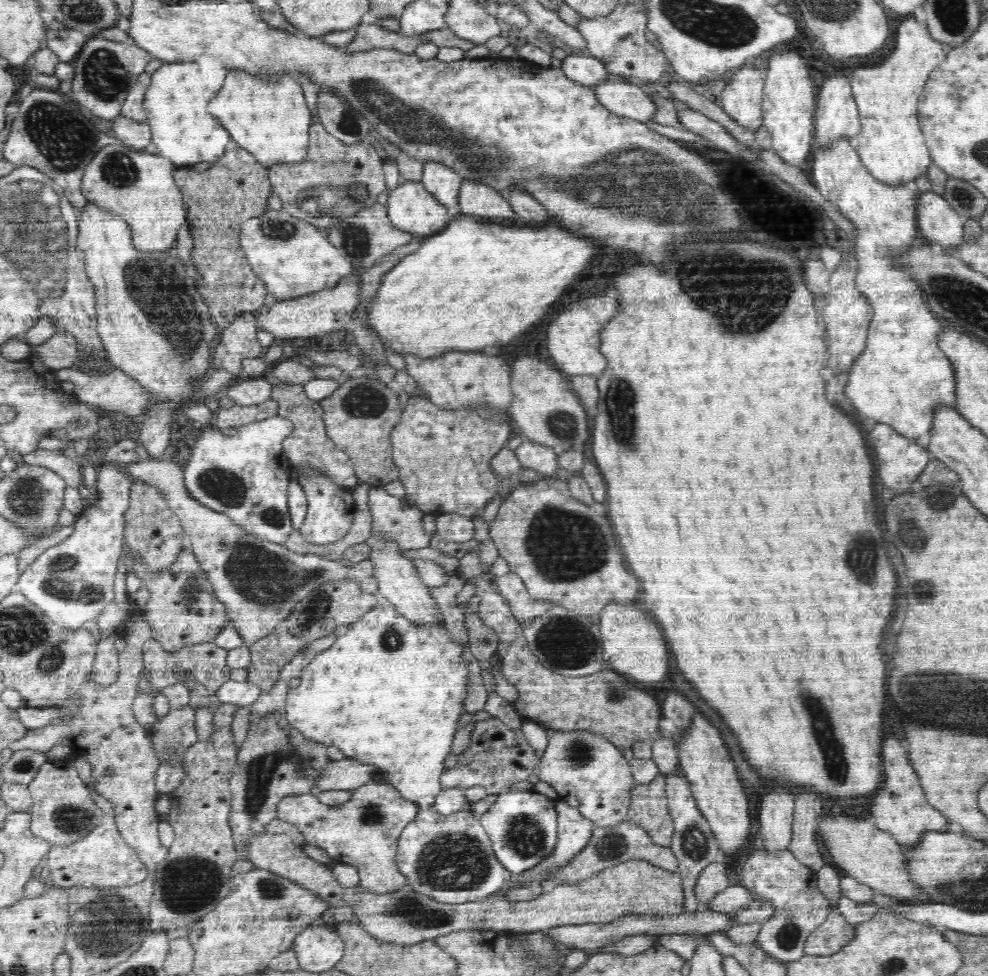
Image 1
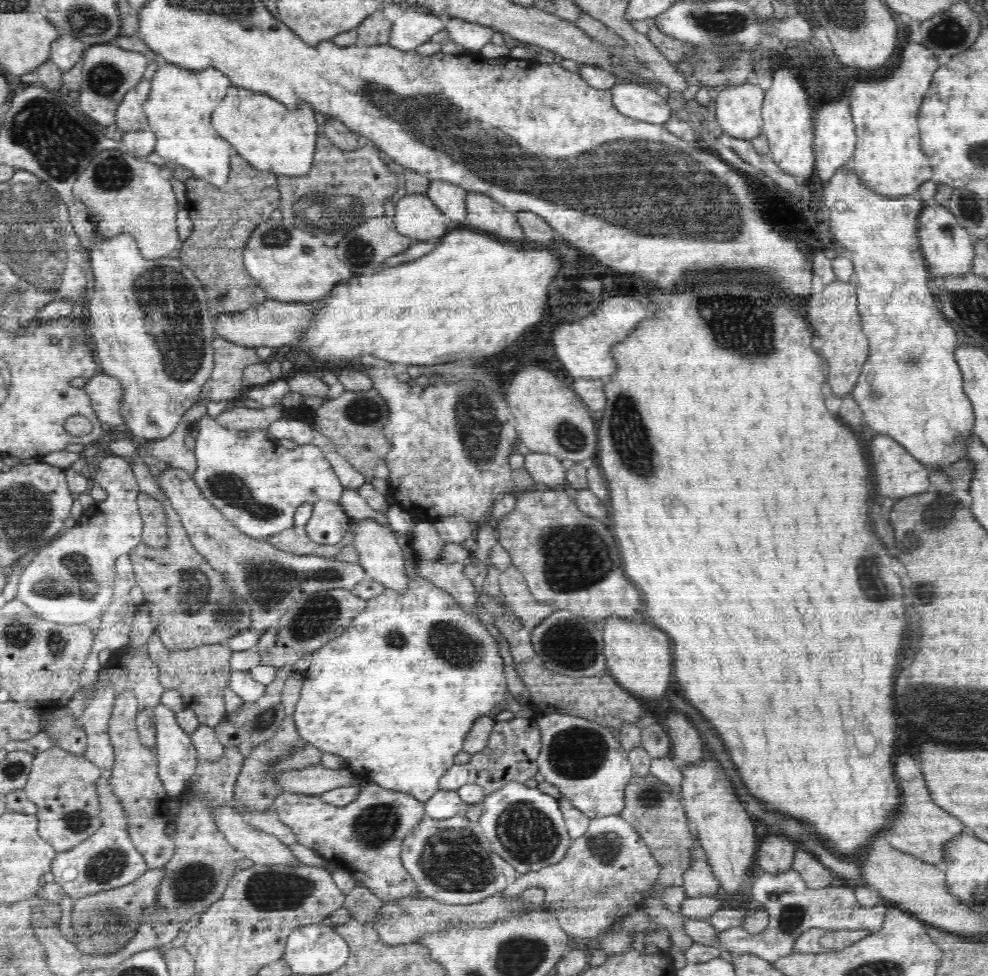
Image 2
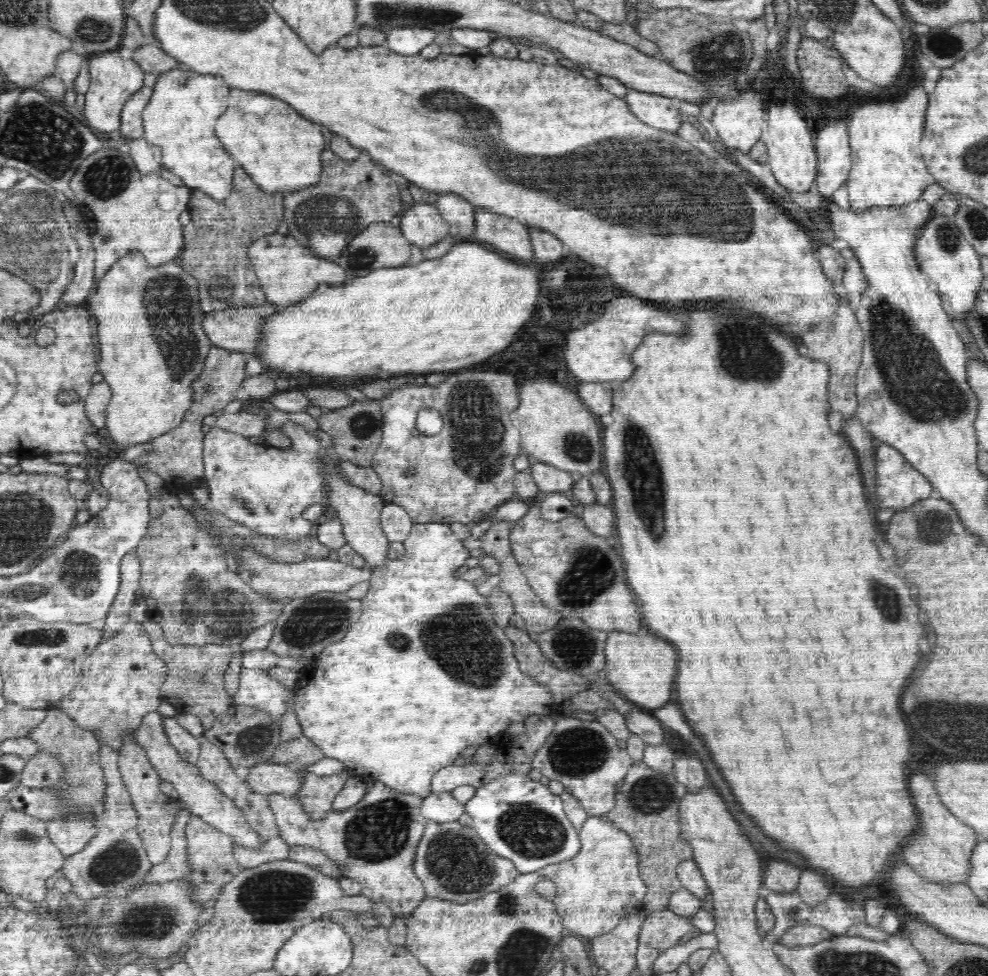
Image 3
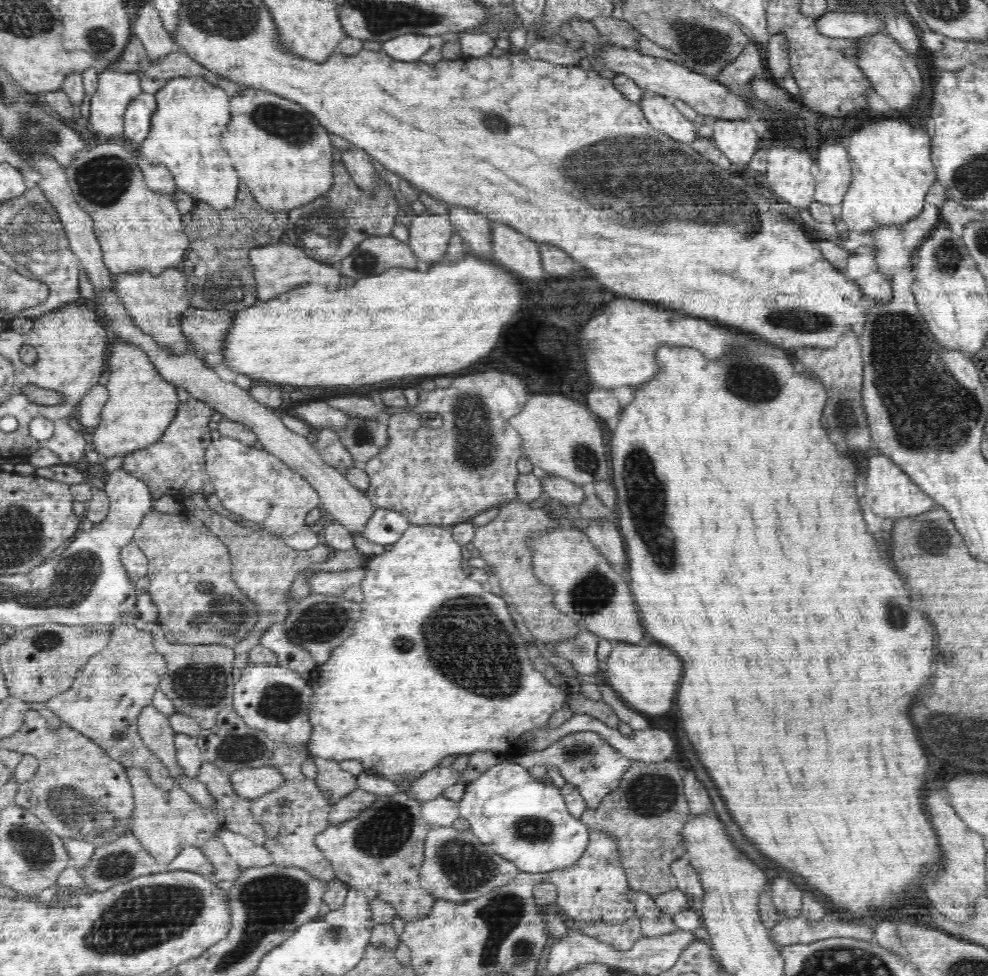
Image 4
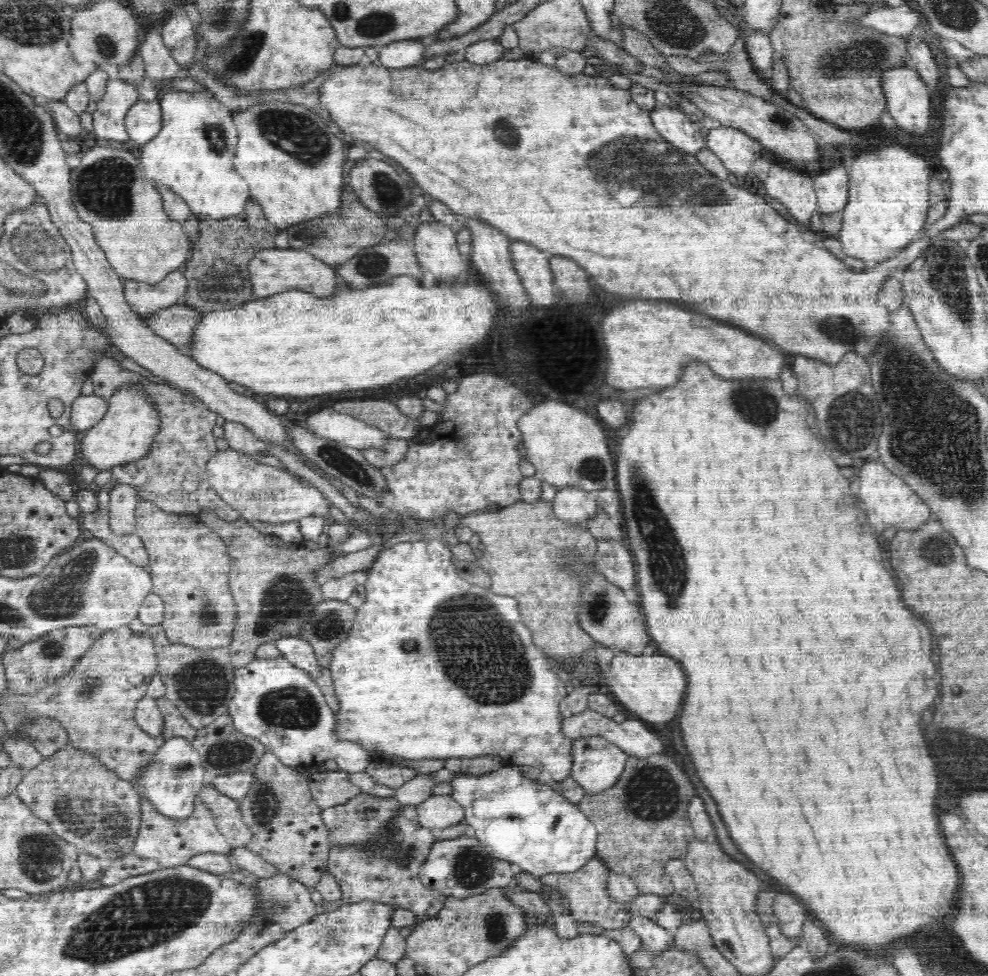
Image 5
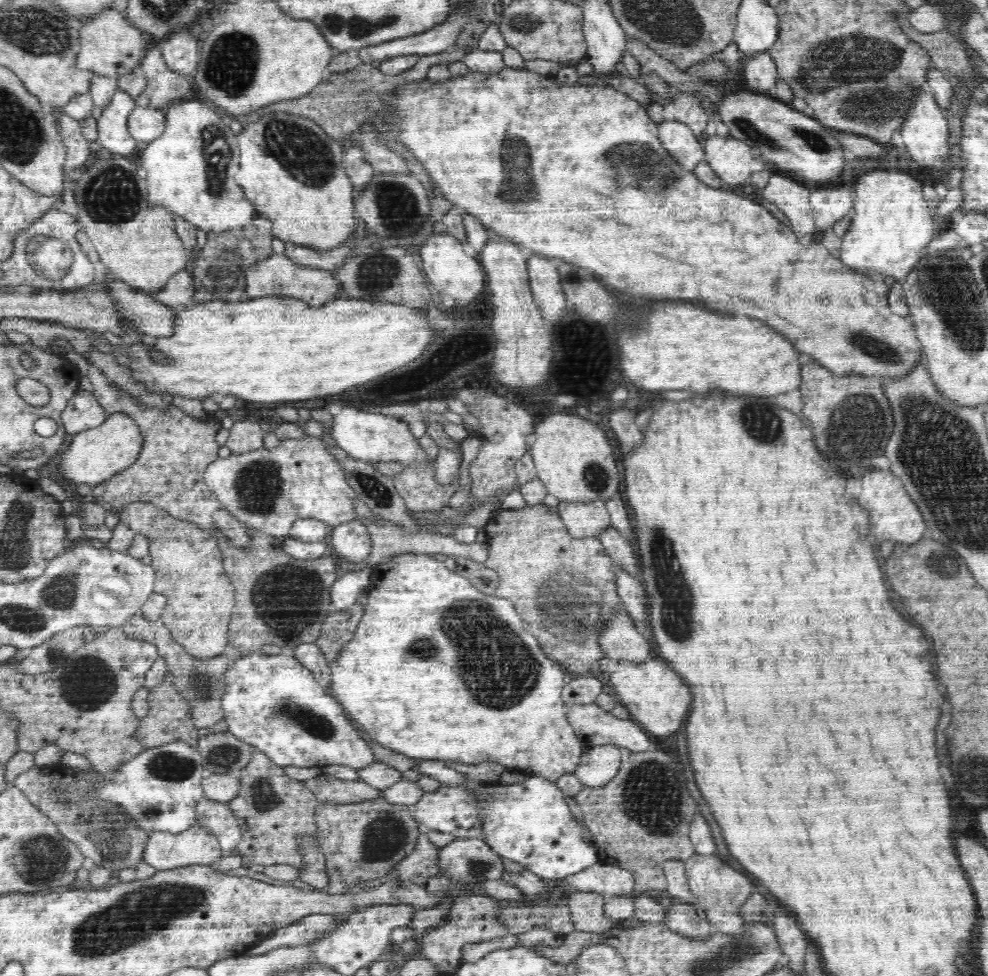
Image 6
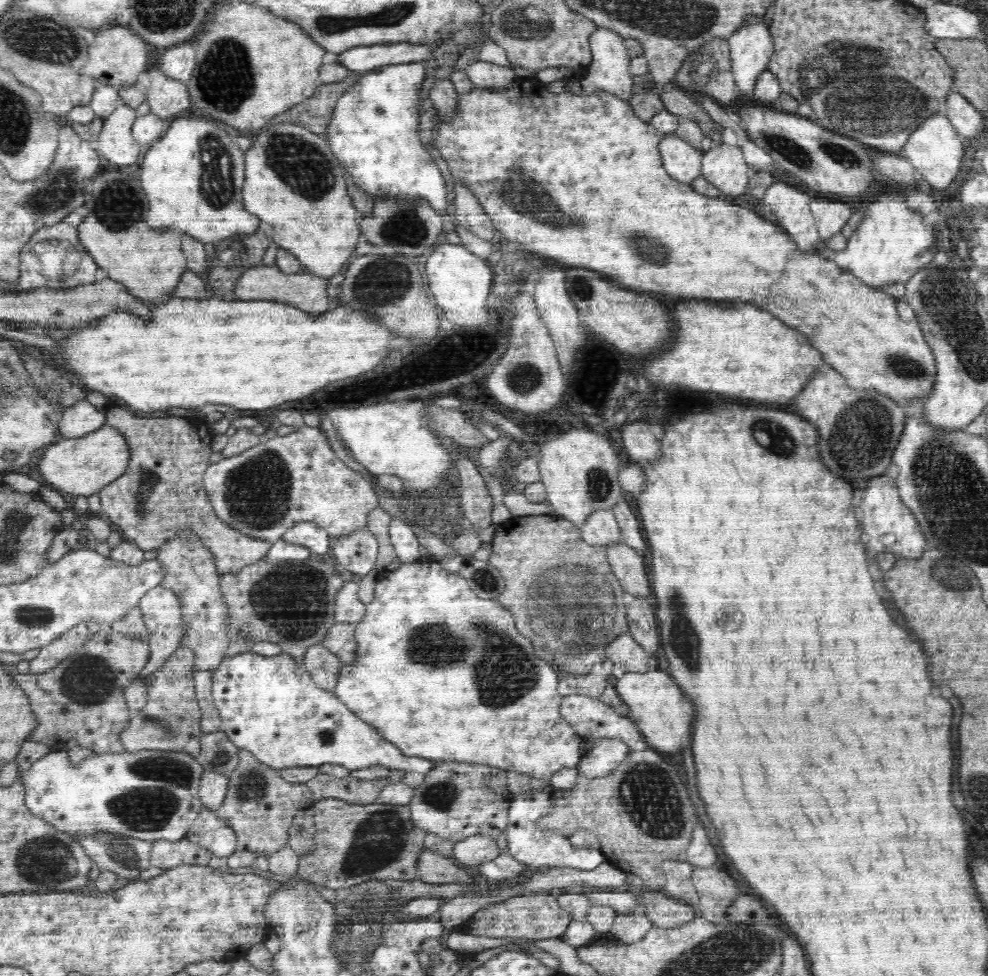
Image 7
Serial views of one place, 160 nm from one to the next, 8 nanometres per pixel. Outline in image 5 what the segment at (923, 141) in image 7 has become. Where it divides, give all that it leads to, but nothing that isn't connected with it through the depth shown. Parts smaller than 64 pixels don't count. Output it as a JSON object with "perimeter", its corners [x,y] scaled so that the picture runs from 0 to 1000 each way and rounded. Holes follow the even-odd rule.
{"perimeter":[[[923,69],[903,70],[893,80],[893,89],[899,105],[897,113],[901,114],[903,121],[921,137],[937,137],[941,129],[941,95],[938,86],[931,81]]]}

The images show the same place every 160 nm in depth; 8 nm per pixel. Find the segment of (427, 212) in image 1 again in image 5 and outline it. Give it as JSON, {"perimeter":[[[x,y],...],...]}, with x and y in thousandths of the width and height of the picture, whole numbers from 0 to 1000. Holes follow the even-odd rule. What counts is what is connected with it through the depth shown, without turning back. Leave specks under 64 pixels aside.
{"perimeter":[[[441,225],[425,228],[418,248],[424,270],[432,275],[441,287],[460,287],[476,277],[474,268],[466,262],[462,240]]]}

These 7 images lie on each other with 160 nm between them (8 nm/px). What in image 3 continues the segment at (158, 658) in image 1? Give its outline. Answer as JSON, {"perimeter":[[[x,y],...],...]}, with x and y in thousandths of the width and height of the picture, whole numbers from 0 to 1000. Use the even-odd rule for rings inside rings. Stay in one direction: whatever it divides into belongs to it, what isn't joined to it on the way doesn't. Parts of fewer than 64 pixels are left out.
{"perimeter":[[[154,641],[148,645],[156,654],[155,666],[169,682],[169,692],[164,700],[162,709],[182,732],[197,732],[204,741],[207,748],[213,748],[217,738],[225,730],[233,728],[236,723],[236,714],[228,706],[228,689],[238,668],[237,662],[227,662],[221,659],[204,662],[192,662],[180,660],[174,662],[162,650],[162,641]]]}

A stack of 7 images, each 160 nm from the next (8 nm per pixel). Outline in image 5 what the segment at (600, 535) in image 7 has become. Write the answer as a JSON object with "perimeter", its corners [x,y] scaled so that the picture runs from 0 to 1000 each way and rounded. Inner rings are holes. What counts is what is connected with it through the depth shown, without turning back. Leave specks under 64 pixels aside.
{"perimeter":[[[564,501],[560,511],[560,524],[567,534],[591,539],[593,534],[603,531],[605,505],[589,501]]]}

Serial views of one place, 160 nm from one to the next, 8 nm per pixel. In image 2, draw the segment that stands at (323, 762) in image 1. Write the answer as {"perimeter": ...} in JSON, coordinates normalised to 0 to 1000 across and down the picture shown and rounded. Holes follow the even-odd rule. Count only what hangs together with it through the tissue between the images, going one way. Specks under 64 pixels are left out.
{"perimeter":[[[296,734],[286,736],[283,746],[263,764],[255,766],[255,770],[247,777],[244,793],[241,793],[235,826],[245,834],[251,828],[261,831],[271,831],[277,825],[278,818],[286,814],[288,808],[280,801],[280,796],[286,792],[305,789],[324,783],[327,772],[316,762],[310,761],[301,749],[299,738]]]}

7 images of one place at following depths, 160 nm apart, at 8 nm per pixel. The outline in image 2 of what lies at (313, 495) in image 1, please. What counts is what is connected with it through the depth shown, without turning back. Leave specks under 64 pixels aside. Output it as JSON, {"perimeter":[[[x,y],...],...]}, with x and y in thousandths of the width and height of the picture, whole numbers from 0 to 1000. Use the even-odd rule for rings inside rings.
{"perimeter":[[[321,512],[314,533],[308,538],[314,553],[325,558],[340,558],[350,551],[356,532],[342,514]]]}

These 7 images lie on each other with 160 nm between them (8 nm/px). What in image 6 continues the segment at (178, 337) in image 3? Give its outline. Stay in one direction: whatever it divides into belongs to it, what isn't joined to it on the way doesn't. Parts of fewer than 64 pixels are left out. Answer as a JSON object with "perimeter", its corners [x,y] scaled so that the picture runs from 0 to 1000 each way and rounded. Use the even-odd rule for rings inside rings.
{"perimeter":[[[189,276],[176,281],[176,284],[172,285],[172,288],[168,291],[167,296],[152,303],[154,303],[156,308],[164,313],[181,317],[186,310],[194,307],[196,299],[198,299],[196,285],[192,281],[191,276]],[[113,424],[103,435],[76,445],[63,465],[61,482],[79,496],[99,496],[134,477],[144,461],[141,439],[128,424]]]}

